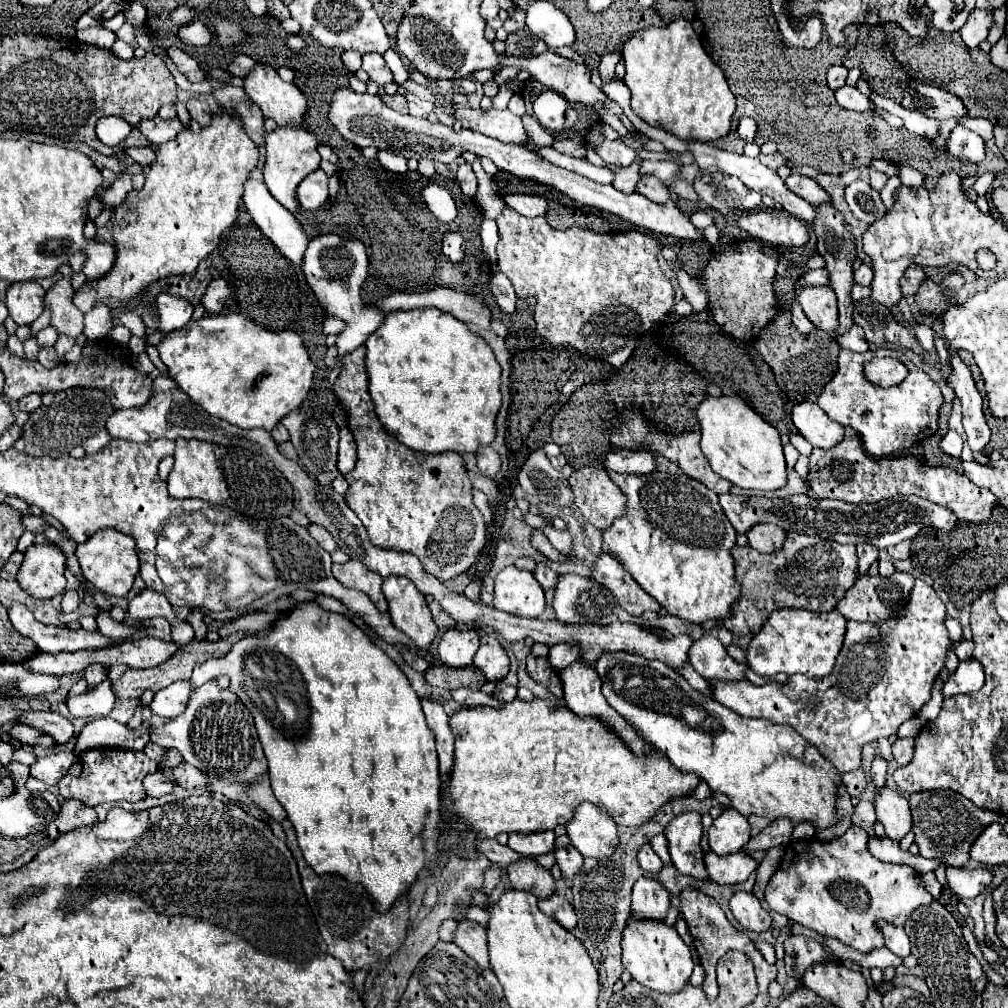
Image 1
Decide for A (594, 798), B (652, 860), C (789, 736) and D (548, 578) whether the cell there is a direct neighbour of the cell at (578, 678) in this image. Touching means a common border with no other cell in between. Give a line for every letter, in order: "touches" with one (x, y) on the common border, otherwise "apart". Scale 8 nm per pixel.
A: touches (611, 729)
B: apart
C: touches (617, 710)
D: apart

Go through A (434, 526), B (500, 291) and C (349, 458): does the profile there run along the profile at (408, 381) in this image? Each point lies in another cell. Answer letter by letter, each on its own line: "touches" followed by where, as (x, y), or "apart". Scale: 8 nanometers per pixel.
A: touches (384, 425)
B: apart
C: apart

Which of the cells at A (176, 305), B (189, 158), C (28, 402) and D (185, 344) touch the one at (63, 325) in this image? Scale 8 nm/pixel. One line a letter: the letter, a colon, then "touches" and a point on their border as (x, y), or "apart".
A: apart
B: touches (76, 305)
C: apart
D: apart

